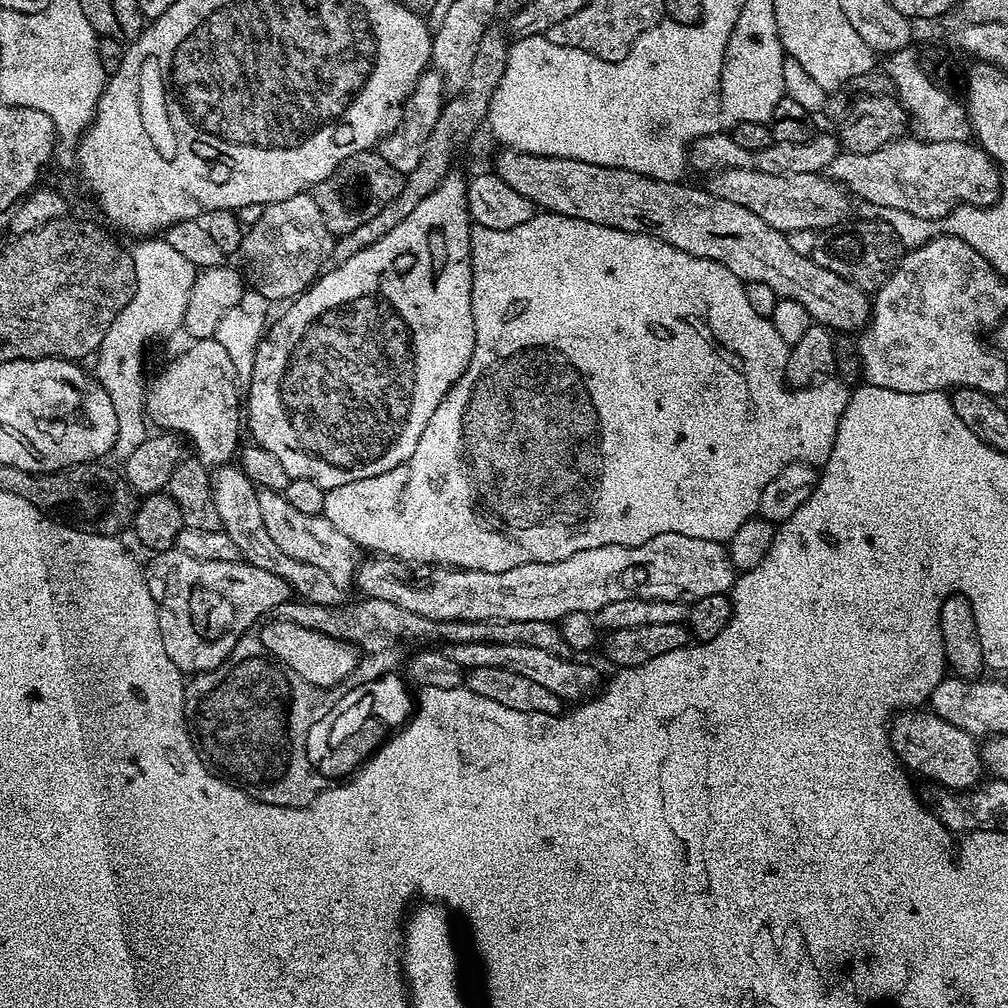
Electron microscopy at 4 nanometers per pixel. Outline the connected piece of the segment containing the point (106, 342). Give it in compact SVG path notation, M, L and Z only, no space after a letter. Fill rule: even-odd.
M140 238L131 245L136 289L134 298L126 302L126 306L110 322L110 330L106 330L106 338L102 338L99 352L86 354L78 361L80 367L87 372L94 372L96 381L110 394L110 402L114 402L114 414L118 417L118 434L112 447L111 455L123 462L142 446L142 442L150 435L150 424L146 419L146 379L144 368L140 364L124 364L124 356L132 356L139 348L152 344L155 340L164 340L167 336L178 333L184 326L186 302L190 302L190 286L194 286L194 278L198 269L186 262L174 246L170 246L164 238Z

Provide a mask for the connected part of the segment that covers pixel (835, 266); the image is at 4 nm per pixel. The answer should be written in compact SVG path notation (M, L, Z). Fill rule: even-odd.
M879 218L872 220L849 219L843 224L829 228L817 239L814 259L818 266L826 266L826 270L834 270L846 282L865 290L881 288L892 277L896 268L894 262L900 262L902 245L890 225ZM854 246L854 260L848 258L850 248Z

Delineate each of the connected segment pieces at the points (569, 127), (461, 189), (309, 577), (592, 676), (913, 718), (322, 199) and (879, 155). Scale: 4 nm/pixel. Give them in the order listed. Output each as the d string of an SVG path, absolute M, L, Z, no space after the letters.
M665 18L650 30L646 30L646 34L642 34L638 42L634 42L634 46L630 46L630 50L620 60L599 60L594 58L594 54L586 54L586 50L558 46L558 42L550 42L547 35L519 37L508 49L506 74L502 74L498 90L494 90L486 128L492 131L493 138L500 146L514 148L517 152L574 158L582 162L594 162L598 166L634 170L634 174L646 174L659 180L683 181L684 171L689 171L690 168L688 145L698 138L708 136L708 100L700 100L700 96L696 96L696 32L691 29L691 24L676 24L673 20Z
M449 174L446 179L438 186L438 190L434 190L434 194L430 194L426 198L422 198L422 202L418 202L418 206L414 210L414 214L409 214L406 222L401 222L396 229L390 230L390 234L386 234L386 238L378 238L378 242L374 242L374 246L370 246L366 250L358 250L358 254L354 254L354 258L350 258L350 262L342 262L342 266L337 268L328 268L317 279L316 283L309 286L301 296L296 297L287 305L288 308L280 317L271 321L270 327L265 331L263 340L260 341L256 357L254 358L254 370L246 384L246 428L252 431L252 436L257 445L266 450L270 450L270 454L274 454L274 458L278 458L278 462L282 462L289 478L297 480L298 478L310 478L310 482L318 482L318 486L322 486L325 490L329 488L337 488L338 486L346 486L346 482L358 482L362 478L374 478L378 474L386 474L386 470L394 470L394 466L404 464L406 458L410 458L410 454L414 454L414 450L418 446L418 438L422 438L422 430L426 430L426 422L430 422L430 414L434 414L434 410L438 410L438 406L442 402L442 398L446 398L446 394L460 381L462 374L466 370L466 366L470 362L470 358L474 354L474 338L476 331L474 330L474 314L472 313L472 230L473 223L468 215L468 186L462 179L459 180L456 174Z
M229 462L217 467L211 473L212 496L214 506L217 507L218 517L221 519L223 532L238 546L241 557L247 563L259 566L262 570L270 570L270 574L278 574L278 578L292 587L293 593L301 601L327 608L335 608L346 600L345 589L333 582L318 566L310 566L308 562L298 562L298 558L290 558L290 554L282 554L278 545L274 543L262 522L262 509L258 507L258 489L252 479L235 463Z
M462 642L449 644L446 648L447 655L463 670L471 670L478 666L495 666L498 670L510 670L510 674L522 674L522 678L531 678L550 690L562 702L583 702L601 687L600 672L592 664L583 664L583 659L549 654L539 646L526 646L518 642Z
M905 710L895 717L890 724L890 739L897 758L909 773L917 772L925 776L925 781L939 784L942 788L951 788L953 792L966 792L981 783L982 761L981 745L977 737L971 736L966 730L958 730L958 726L950 726L942 718L938 718L931 710Z
M369 150L346 158L336 167L334 174L330 174L330 178L322 178L322 182L318 182L311 189L310 195L314 202L318 202L318 210L322 210L322 218L326 218L326 226L332 231L333 237L345 236L350 234L350 230L363 226L369 218L374 218L374 214L383 210L391 200L398 198L404 185L404 177L405 173L394 170L394 166L390 166L390 162L386 162L386 158L382 158L379 151Z
M915 138L892 140L874 154L841 151L830 162L827 175L837 180L857 201L865 200L876 210L906 210L927 220L944 219L959 204L989 208L1000 196L1001 169L975 142L930 142Z

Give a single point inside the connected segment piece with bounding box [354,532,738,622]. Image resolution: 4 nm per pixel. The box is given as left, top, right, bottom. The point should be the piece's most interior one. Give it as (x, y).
(671, 567)

